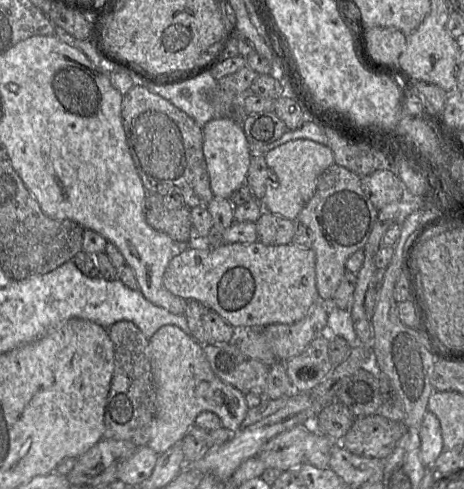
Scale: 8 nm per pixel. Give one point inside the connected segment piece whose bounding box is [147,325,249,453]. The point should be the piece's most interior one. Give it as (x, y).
(186, 386)

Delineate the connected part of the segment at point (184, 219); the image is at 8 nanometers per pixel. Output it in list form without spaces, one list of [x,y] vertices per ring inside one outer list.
[[[147,193],[144,215],[149,226],[166,234],[174,242],[186,243],[193,237],[190,208],[185,206],[180,193],[165,196]]]

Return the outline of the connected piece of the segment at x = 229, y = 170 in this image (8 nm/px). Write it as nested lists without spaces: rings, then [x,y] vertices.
[[[213,118],[203,127],[203,154],[212,193],[229,199],[231,193],[246,182],[251,154],[241,123],[229,118]]]

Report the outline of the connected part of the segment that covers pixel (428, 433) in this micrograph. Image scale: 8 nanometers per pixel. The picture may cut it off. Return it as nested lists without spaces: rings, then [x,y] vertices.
[[[427,411],[422,420],[419,438],[420,458],[426,467],[433,467],[436,459],[444,451],[444,447],[440,422],[436,416],[429,411]]]

